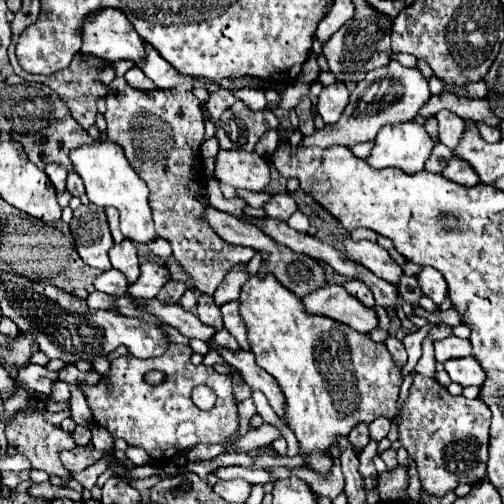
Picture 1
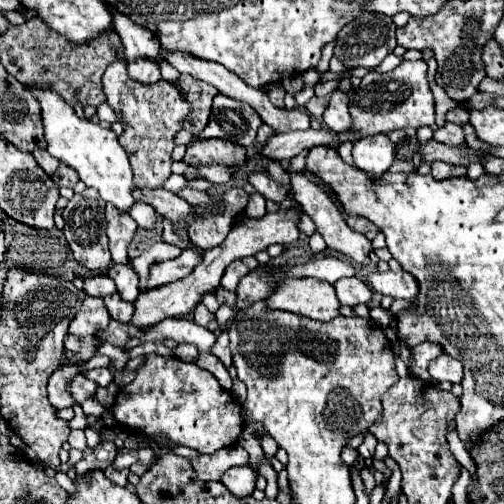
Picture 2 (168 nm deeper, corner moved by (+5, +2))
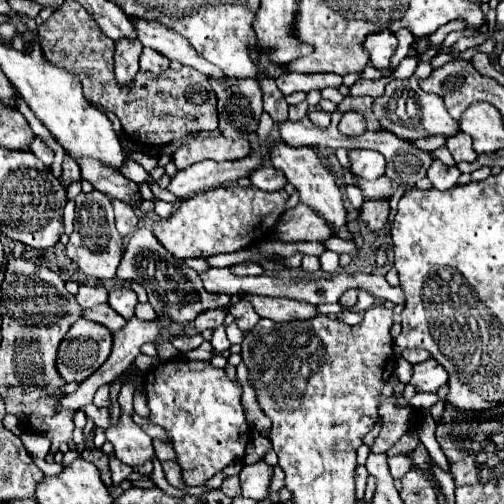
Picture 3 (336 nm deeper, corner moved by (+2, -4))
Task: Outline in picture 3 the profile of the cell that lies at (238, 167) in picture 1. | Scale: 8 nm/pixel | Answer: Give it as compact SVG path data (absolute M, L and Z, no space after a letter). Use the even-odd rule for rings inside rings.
M207 137L207 139L193 139L183 143L173 153L173 163L177 169L187 169L193 163L203 159L213 161L235 161L243 159L251 153L247 139L225 139L225 137Z

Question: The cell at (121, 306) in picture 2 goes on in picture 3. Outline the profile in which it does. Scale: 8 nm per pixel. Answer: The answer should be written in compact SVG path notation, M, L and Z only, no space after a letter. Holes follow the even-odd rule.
M105 303L105 305L99 305L99 307L93 307L93 309L85 309L85 311L83 311L83 317L85 317L85 319L93 319L93 321L109 327L109 331L119 331L119 329L123 329L125 323L127 323L127 321L125 321L123 317L119 317L113 309L109 309L107 303Z

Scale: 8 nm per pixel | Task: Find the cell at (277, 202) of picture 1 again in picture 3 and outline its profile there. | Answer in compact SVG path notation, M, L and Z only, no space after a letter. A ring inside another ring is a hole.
M259 165L249 173L249 179L255 187L263 191L279 191L287 183L285 175L281 175L281 171L277 171L273 165Z

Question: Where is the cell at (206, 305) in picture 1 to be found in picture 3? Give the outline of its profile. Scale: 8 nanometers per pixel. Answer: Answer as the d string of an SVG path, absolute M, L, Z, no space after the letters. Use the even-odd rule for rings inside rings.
M211 309L211 311L205 311L205 313L197 315L197 319L193 321L195 323L195 329L199 333L205 331L205 329L215 329L215 327L219 327L223 323L225 315L227 315L227 309Z

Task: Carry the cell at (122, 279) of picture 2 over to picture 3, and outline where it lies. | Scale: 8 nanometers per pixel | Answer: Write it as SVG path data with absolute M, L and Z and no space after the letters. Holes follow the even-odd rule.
M111 289L109 291L109 307L113 307L121 317L131 319L135 315L137 295L131 289Z

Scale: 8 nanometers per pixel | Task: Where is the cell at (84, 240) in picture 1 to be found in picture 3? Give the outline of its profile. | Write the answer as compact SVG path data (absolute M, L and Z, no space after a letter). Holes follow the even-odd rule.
M101 191L79 193L75 203L77 203L75 231L71 233L67 243L67 257L73 263L77 263L79 269L89 277L97 277L97 279L115 277L115 271L119 267L121 253L123 253L123 239L115 229L115 217L113 217L113 207L109 197Z

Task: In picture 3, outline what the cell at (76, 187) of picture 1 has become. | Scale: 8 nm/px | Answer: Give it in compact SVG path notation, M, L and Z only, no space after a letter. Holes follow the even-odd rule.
M65 155L65 159L63 159L63 179L65 179L67 183L81 179L81 171L79 171L79 165L75 163L75 159L69 159L67 155Z

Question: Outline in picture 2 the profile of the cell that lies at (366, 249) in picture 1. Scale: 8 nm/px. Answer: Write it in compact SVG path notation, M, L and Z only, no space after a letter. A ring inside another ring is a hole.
M290 173L290 185L292 185L292 191L294 191L294 199L300 203L300 207L304 209L304 213L310 215L310 219L314 221L318 233L324 237L324 241L326 241L326 245L328 245L330 249L334 249L334 251L338 251L338 253L344 253L346 257L350 257L350 259L356 261L356 263L364 263L364 261L370 257L370 253L372 253L372 243L370 243L364 235L352 231L352 229L346 225L346 221L344 221L344 217L342 217L342 211L340 211L340 209L336 207L336 203L326 195L326 191L324 191L322 187L318 187L318 185L312 183L312 181L308 181L308 179L306 179L304 175L300 175L300 173Z

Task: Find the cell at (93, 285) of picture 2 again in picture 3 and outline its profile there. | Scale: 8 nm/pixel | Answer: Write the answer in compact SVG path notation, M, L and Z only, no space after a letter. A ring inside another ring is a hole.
M79 287L75 299L81 307L95 307L107 303L107 289L103 287Z

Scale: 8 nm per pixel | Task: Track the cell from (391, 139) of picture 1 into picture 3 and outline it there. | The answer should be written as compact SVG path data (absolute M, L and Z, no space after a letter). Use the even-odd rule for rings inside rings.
M353 149L349 151L349 169L361 179L377 179L385 173L385 159L377 151Z

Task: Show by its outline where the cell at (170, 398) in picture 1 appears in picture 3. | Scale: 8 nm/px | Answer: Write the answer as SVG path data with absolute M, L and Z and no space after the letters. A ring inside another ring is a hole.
M171 359L151 369L145 377L145 395L147 395L147 405L151 409L149 419L171 435L171 443L173 443L185 485L203 485L215 473L223 471L229 463L245 455L245 447L251 439L251 433L245 419L245 409L241 405L243 387L241 383L231 381L223 369L213 367L211 361Z

